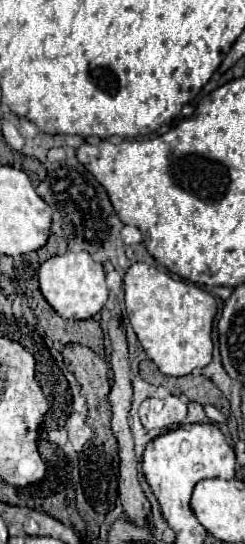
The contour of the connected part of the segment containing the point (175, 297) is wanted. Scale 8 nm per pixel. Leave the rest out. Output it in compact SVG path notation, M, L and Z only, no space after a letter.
M133 263L123 281L131 327L147 357L153 359L163 375L189 375L195 367L205 367L211 361L211 329L217 313L217 301L209 291L203 291L183 279L173 279L169 273L147 263Z

